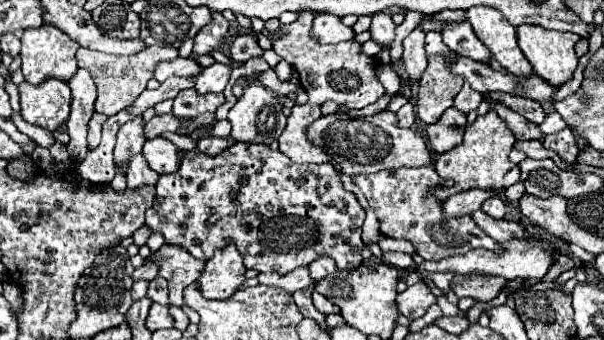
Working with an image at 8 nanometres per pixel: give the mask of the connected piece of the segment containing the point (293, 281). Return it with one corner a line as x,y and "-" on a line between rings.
297,268
297,270
293,270
285,276
279,276
277,272
259,274
257,280
265,286
273,286
273,288
279,288
279,290
285,290
285,292
297,292
297,290
303,290
303,288
311,286
307,268

